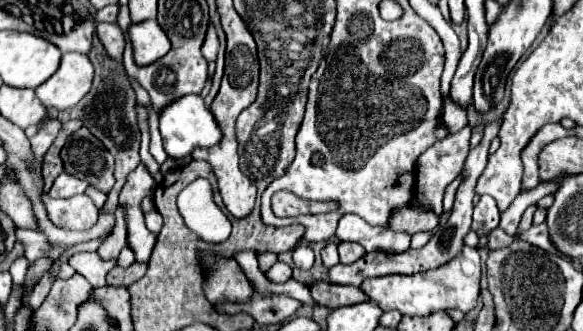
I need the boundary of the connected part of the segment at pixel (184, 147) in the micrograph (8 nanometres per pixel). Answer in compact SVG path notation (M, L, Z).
M197 94L181 96L179 100L173 100L165 108L161 108L159 132L161 132L161 138L163 138L163 148L169 154L169 158L173 158L173 160L189 156L195 148L214 146L221 140L221 130L215 122L213 114L209 112L209 108L205 108L203 98L197 96Z

